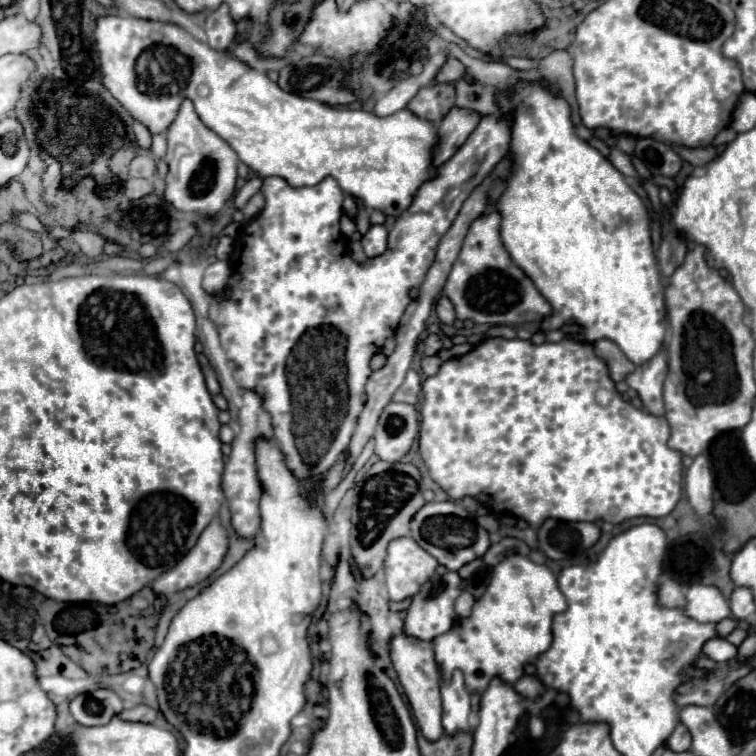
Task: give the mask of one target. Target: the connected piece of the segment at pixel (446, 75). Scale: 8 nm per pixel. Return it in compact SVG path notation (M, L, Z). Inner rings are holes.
M450 58L450 60L446 62L446 66L438 72L438 76L436 76L434 82L454 82L454 80L458 80L458 78L462 78L462 76L464 76L464 66L462 66L458 60Z

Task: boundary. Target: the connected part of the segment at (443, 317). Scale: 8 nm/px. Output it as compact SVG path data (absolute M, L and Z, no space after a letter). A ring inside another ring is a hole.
M442 296L438 302L436 302L436 312L438 312L438 318L440 318L440 322L444 322L444 324L454 324L454 320L456 320L456 316L454 316L454 306L450 304L450 300L446 298L446 296Z

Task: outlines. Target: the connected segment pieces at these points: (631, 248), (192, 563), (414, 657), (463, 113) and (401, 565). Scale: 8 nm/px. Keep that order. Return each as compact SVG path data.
M532 84L530 92L522 98L520 94L508 98L508 94L498 94L498 104L500 104L500 112L506 112L508 108L516 108L516 118L512 124L512 144L510 144L510 152L516 156L516 172L512 172L512 176L506 180L506 188L502 192L502 196L496 200L496 208L502 214L502 224L500 224L500 236L502 242L510 254L512 250L512 260L514 264L518 264L536 284L536 288L542 292L542 296L550 302L550 306L554 308L554 314L550 318L546 318L542 322L542 330L550 332L560 328L562 324L566 324L568 320L574 320L575 324L580 324L583 333L587 334L588 342L595 342L600 338L608 338L612 342L616 342L620 349L636 366L644 364L646 360L650 360L658 348L664 342L666 336L666 322L664 322L664 286L660 280L660 274L656 270L656 258L654 258L654 250L652 250L652 240L650 240L650 220L648 220L648 210L644 206L644 202L640 200L640 196L626 184L624 176L596 150L592 148L586 140L580 140L574 132L572 120L570 120L570 108L568 102L564 98L554 98L550 94L550 90L540 88L538 84Z
M214 518L208 528L198 538L198 544L178 560L170 572L164 572L154 580L152 590L156 594L172 594L200 584L210 578L222 564L228 552L228 532L222 526L220 518Z
M398 634L398 636L392 638L390 654L392 654L394 668L398 672L398 678L400 678L402 686L404 686L404 692L406 692L406 696L410 700L410 706L412 706L412 712L414 712L416 722L420 726L420 732L430 742L440 740L442 734L444 734L442 702L440 702L440 688L438 688L438 678L440 676L438 676L432 644L430 642L420 642L416 638L408 638L404 634Z
M454 106L438 124L438 134L440 134L440 144L434 156L434 166L442 166L446 160L454 156L454 152L468 140L472 130L480 122L480 114L468 108L458 108Z
M410 536L392 540L384 562L390 600L400 602L418 594L418 588L436 572L436 566L438 560L414 544Z

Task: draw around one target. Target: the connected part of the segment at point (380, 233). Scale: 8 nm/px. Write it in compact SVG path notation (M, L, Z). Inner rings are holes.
M370 226L370 230L362 238L362 246L368 258L380 256L388 248L388 230L384 226Z

